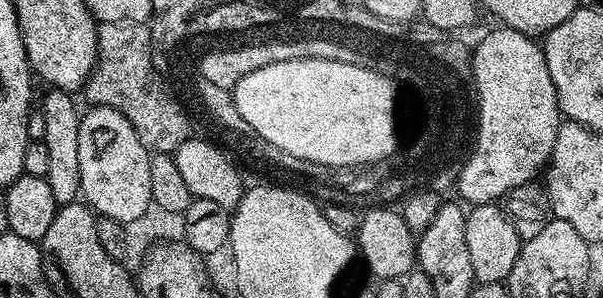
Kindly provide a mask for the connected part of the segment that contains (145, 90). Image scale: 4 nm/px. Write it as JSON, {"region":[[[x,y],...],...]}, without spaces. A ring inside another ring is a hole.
{"region":[[[137,24],[137,37],[131,37],[131,39],[137,39],[135,43],[133,41],[127,41],[123,45],[127,45],[123,49],[123,57],[115,59],[111,57],[103,43],[98,43],[98,59],[95,61],[94,69],[91,72],[89,80],[83,88],[83,95],[86,95],[92,106],[108,106],[110,109],[121,111],[127,119],[129,119],[130,125],[133,127],[138,135],[138,139],[141,141],[141,145],[152,153],[170,153],[174,154],[179,149],[181,143],[185,141],[187,125],[184,109],[181,103],[173,104],[165,95],[163,91],[157,87],[156,83],[151,81],[151,71],[149,71],[149,55],[147,55],[147,33],[144,31],[144,25]]]}

